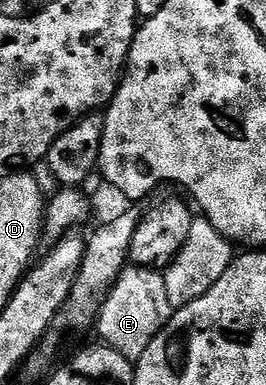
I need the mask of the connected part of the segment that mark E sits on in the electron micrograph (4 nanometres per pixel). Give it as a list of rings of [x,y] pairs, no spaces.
[[[128,265],[117,277],[111,287],[97,320],[97,332],[104,344],[125,358],[137,361],[149,349],[153,337],[167,324],[173,308],[169,305],[169,297],[165,297],[165,281],[162,274],[153,267],[136,267]]]

